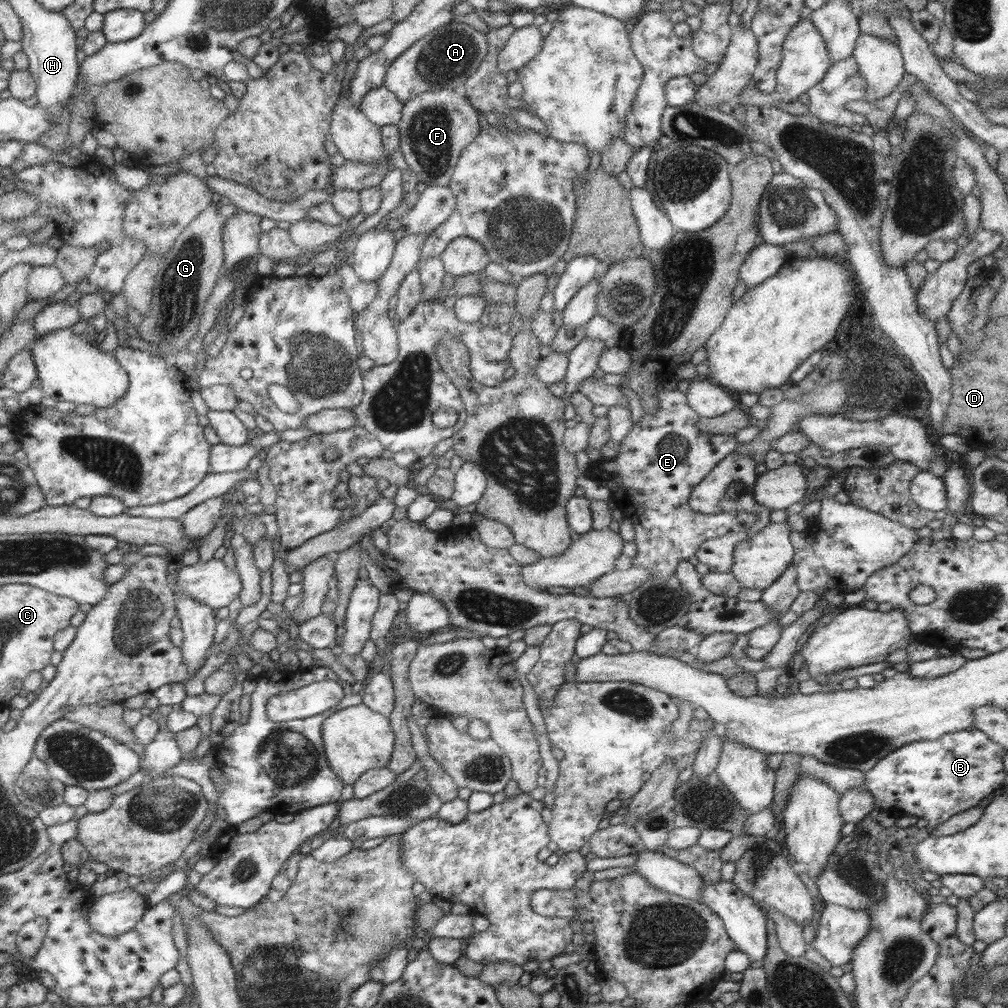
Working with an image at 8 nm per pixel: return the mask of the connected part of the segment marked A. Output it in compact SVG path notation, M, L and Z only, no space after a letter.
M454 18L449 24L436 28L416 40L407 50L394 58L386 69L382 85L402 104L423 92L453 85L461 88L465 80L475 73L486 52L484 34Z

